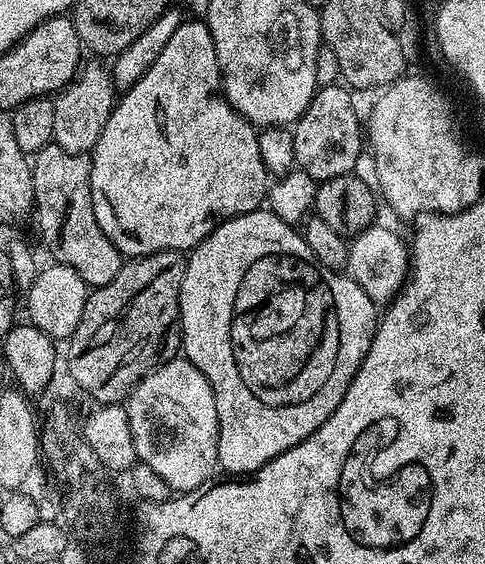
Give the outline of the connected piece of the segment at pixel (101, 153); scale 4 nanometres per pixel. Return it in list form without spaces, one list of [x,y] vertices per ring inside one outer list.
[[[200,20],[200,22],[181,21],[174,36],[170,36],[170,40],[166,40],[166,48],[162,48],[162,52],[158,54],[158,60],[154,60],[154,64],[147,72],[125,91],[116,105],[113,106],[110,120],[98,140],[91,160],[90,192],[92,193],[94,216],[98,220],[98,228],[102,228],[102,232],[106,232],[106,236],[128,260],[144,258],[147,254],[160,254],[163,250],[191,252],[196,249],[204,237],[216,229],[221,220],[236,218],[239,214],[249,214],[261,209],[265,205],[266,195],[270,190],[270,175],[264,166],[260,151],[260,134],[257,127],[253,126],[247,118],[242,117],[222,93],[222,75],[218,56],[214,48],[212,33],[207,21],[204,20]]]

